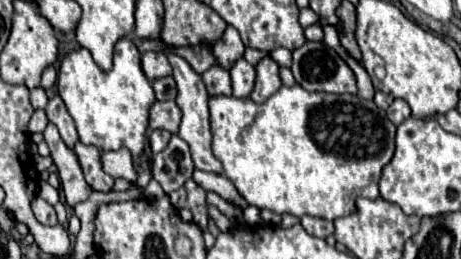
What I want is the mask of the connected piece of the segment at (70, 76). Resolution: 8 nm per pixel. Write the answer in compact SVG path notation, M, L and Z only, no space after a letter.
M121 38L115 44L113 68L103 72L87 52L87 48L71 50L63 56L59 64L57 90L63 98L69 114L75 120L79 140L85 144L93 144L101 150L119 150L129 148L135 160L135 168L139 172L139 188L143 190L151 180L151 164L143 160L143 146L147 136L147 118L149 106L155 102L155 94L151 82L143 74L141 68L141 52L131 38Z

